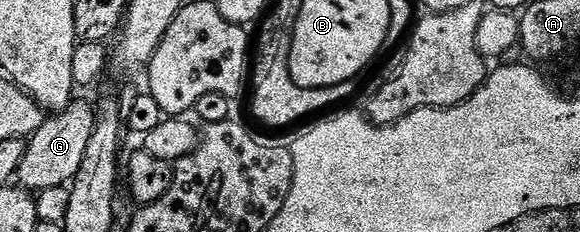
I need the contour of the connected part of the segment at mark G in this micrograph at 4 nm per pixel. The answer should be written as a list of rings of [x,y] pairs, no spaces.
[[[71,102],[63,111],[43,118],[40,129],[29,136],[24,161],[20,161],[16,176],[17,186],[37,193],[53,187],[65,187],[74,180],[80,169],[80,161],[84,161],[84,153],[88,150],[88,141],[92,141],[96,118],[93,106],[78,102]]]

